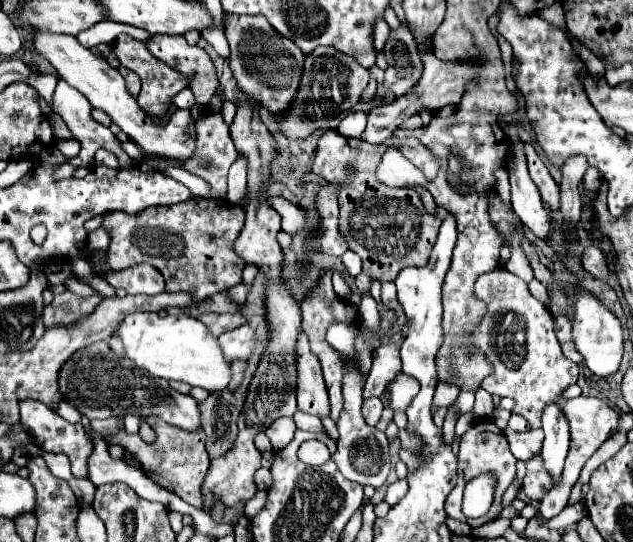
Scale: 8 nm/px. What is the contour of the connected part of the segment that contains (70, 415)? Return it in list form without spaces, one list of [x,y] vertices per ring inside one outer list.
[[[61,400],[59,402],[59,406],[57,406],[57,410],[55,410],[61,418],[65,418],[67,422],[81,422],[81,416],[79,416],[79,412],[77,412],[77,408],[73,408],[73,406],[69,406],[69,402],[65,402],[65,400]]]

